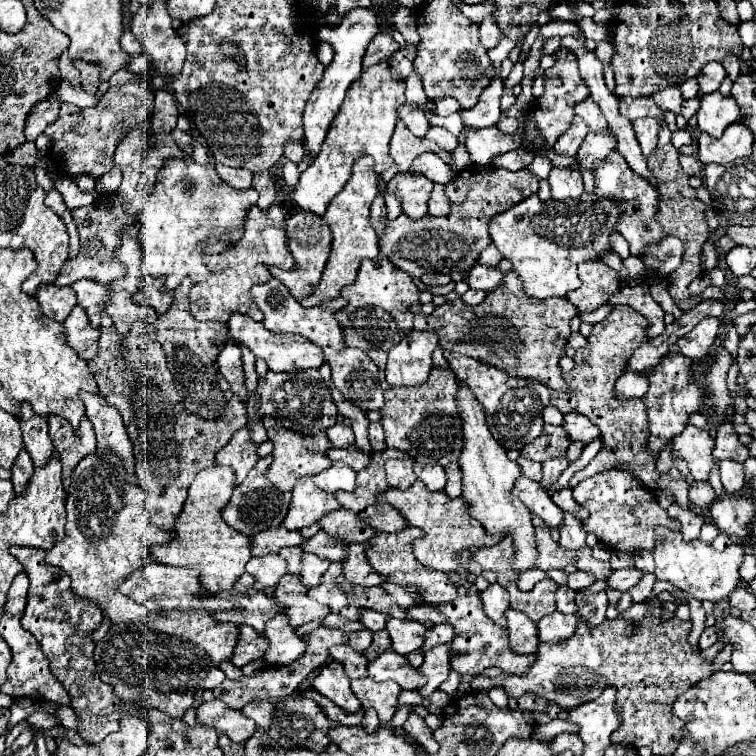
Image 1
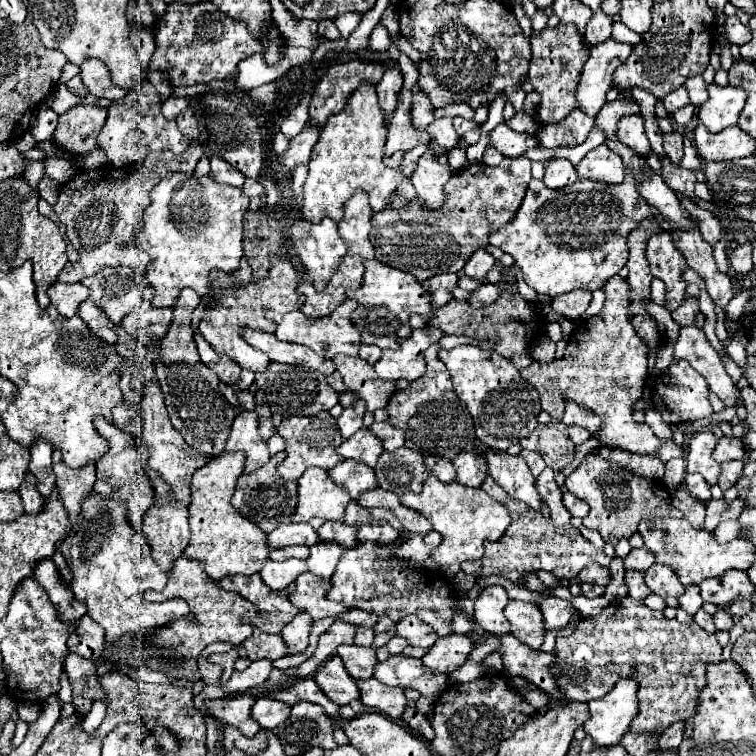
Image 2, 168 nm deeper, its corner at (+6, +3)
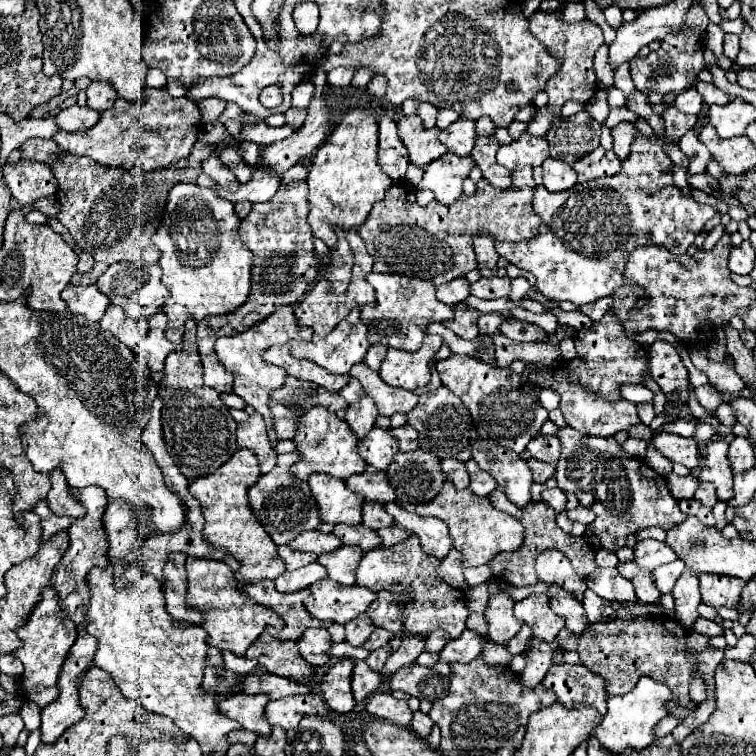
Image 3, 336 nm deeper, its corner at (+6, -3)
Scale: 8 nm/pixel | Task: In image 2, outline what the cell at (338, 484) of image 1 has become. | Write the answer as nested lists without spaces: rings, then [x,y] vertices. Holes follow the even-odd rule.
[[[353,460],[339,462],[333,470],[329,470],[329,476],[335,482],[343,484],[353,500],[357,500],[359,494],[363,494],[365,490],[379,488],[379,482],[377,482],[373,468],[369,468],[361,462],[353,462]]]

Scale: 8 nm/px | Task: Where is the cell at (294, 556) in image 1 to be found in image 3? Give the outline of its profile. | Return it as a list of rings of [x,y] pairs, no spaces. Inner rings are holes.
[[[279,546],[279,556],[285,562],[287,570],[297,570],[297,568],[307,566],[307,564],[311,564],[311,562],[317,560],[317,554],[297,552],[297,550],[291,550],[289,546]]]

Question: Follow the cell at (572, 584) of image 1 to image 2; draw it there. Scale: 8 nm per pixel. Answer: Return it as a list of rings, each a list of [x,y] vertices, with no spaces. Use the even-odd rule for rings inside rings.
[[[591,562],[589,566],[585,566],[585,570],[579,572],[579,578],[581,578],[581,582],[607,586],[609,580],[611,580],[611,572],[609,572],[609,568],[603,568],[597,562]]]

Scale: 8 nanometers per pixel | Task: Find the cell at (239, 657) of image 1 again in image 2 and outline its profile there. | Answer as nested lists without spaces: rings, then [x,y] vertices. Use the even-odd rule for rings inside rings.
[[[255,628],[251,638],[247,638],[243,642],[243,648],[247,650],[249,660],[261,660],[261,658],[277,660],[277,658],[287,656],[285,640],[281,636],[277,636],[277,634],[265,634],[259,628]]]

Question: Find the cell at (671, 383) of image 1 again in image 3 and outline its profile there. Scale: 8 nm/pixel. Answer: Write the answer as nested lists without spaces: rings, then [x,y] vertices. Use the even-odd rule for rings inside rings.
[[[721,404],[721,406],[715,410],[715,416],[717,416],[719,422],[725,424],[725,426],[733,426],[733,424],[737,422],[735,416],[733,416],[733,410],[727,408],[727,404]]]

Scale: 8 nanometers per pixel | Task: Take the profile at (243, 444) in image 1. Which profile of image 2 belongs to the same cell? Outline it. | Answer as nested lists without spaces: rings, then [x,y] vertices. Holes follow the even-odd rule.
[[[241,412],[231,428],[229,440],[227,440],[227,452],[243,450],[247,454],[245,474],[251,474],[253,470],[265,466],[271,458],[267,442],[259,434],[259,422],[257,412]]]

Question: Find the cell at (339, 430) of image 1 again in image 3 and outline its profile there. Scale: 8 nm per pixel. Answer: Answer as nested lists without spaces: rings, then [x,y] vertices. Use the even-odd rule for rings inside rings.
[[[363,396],[359,402],[347,406],[345,422],[359,438],[365,436],[365,432],[369,432],[369,428],[373,428],[375,418],[377,418],[377,408],[375,408],[373,400],[369,400],[369,396]]]

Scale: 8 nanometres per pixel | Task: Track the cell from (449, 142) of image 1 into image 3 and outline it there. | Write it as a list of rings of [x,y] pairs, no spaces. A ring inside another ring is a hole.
[[[459,118],[457,122],[453,122],[449,128],[439,132],[441,142],[447,146],[449,152],[457,154],[457,156],[467,156],[473,148],[473,140],[475,140],[475,120],[467,120],[467,118]]]

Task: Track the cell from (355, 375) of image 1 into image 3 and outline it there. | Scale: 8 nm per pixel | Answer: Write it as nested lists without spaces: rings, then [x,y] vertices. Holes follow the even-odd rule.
[[[363,362],[355,364],[349,370],[351,378],[357,378],[365,390],[367,396],[373,398],[377,410],[381,416],[393,416],[395,412],[399,414],[407,414],[417,406],[417,396],[409,390],[401,390],[401,388],[393,388],[389,384],[385,384],[381,380],[381,376],[377,372],[373,372],[371,368],[367,368]]]

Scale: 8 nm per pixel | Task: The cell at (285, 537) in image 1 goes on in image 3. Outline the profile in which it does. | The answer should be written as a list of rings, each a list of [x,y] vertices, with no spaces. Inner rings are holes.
[[[307,530],[307,532],[301,532],[295,540],[291,540],[289,546],[293,550],[315,552],[317,556],[321,556],[325,552],[337,550],[341,546],[341,540],[337,540],[337,536],[333,536],[333,534],[323,534],[323,532],[317,532],[317,530]]]

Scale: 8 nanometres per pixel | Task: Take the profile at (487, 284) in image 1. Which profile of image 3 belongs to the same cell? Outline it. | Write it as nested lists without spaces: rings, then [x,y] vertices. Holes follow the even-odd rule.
[[[475,236],[473,246],[475,246],[475,256],[477,256],[479,268],[495,268],[497,266],[499,254],[495,252],[495,240],[493,238]]]

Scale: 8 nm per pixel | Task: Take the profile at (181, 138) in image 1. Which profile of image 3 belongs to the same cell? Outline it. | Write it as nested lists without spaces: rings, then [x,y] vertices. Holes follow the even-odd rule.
[[[205,98],[205,100],[199,100],[197,104],[201,108],[203,122],[215,122],[225,110],[225,102],[217,100],[217,98]]]

